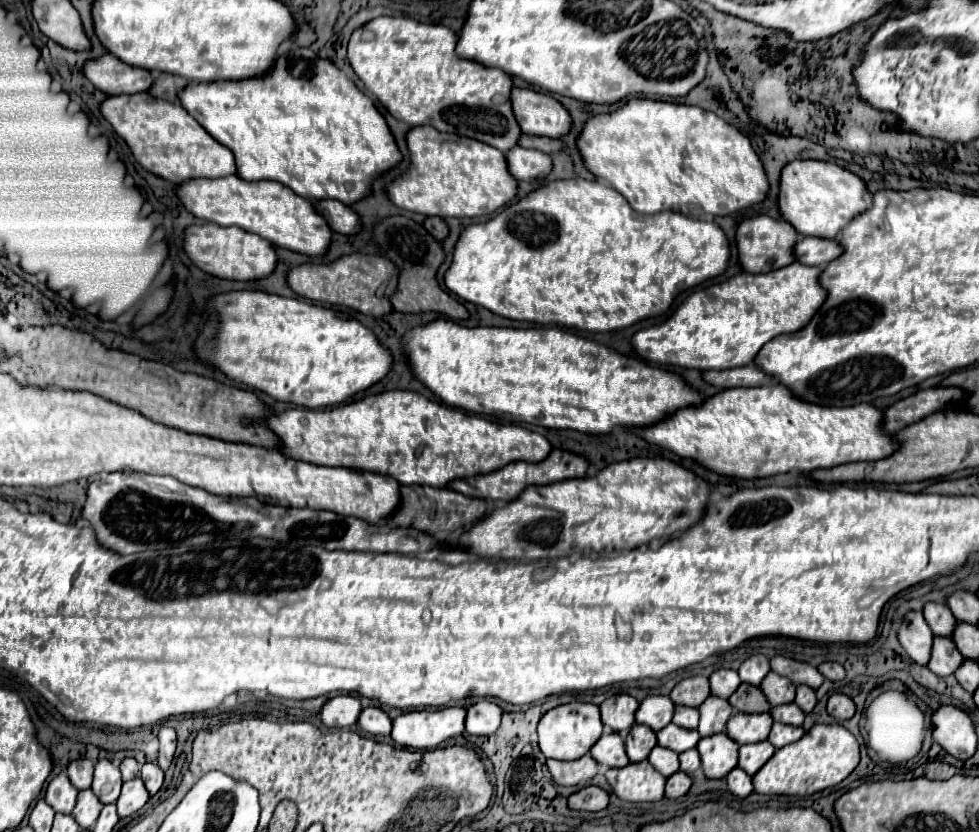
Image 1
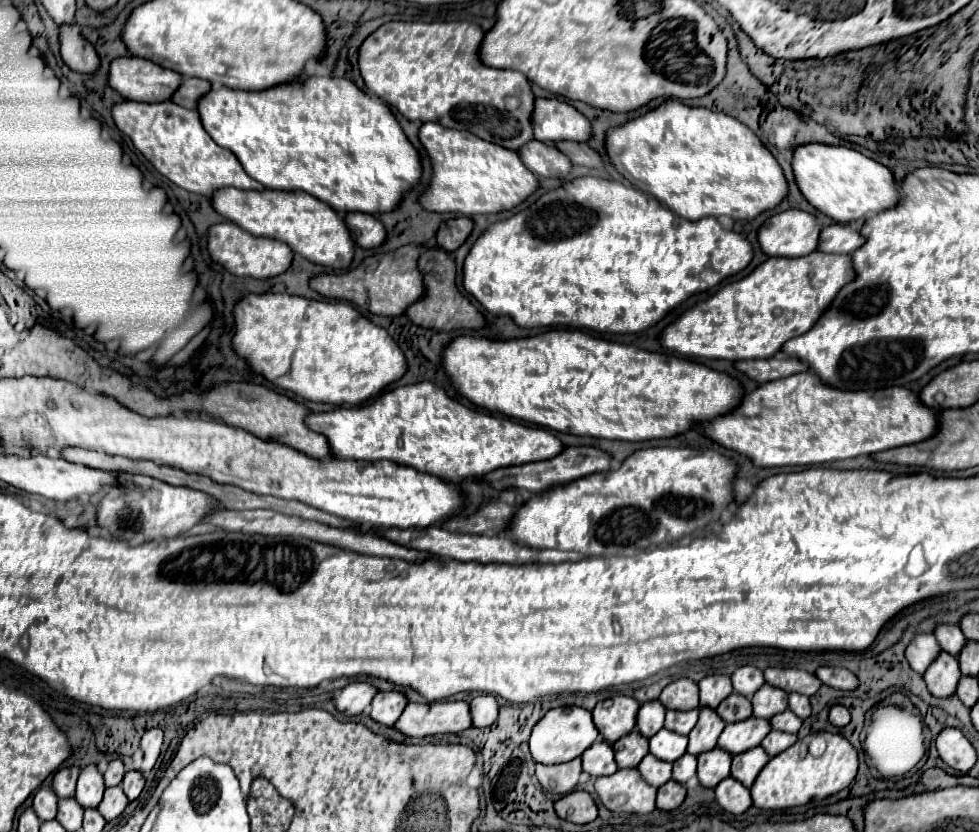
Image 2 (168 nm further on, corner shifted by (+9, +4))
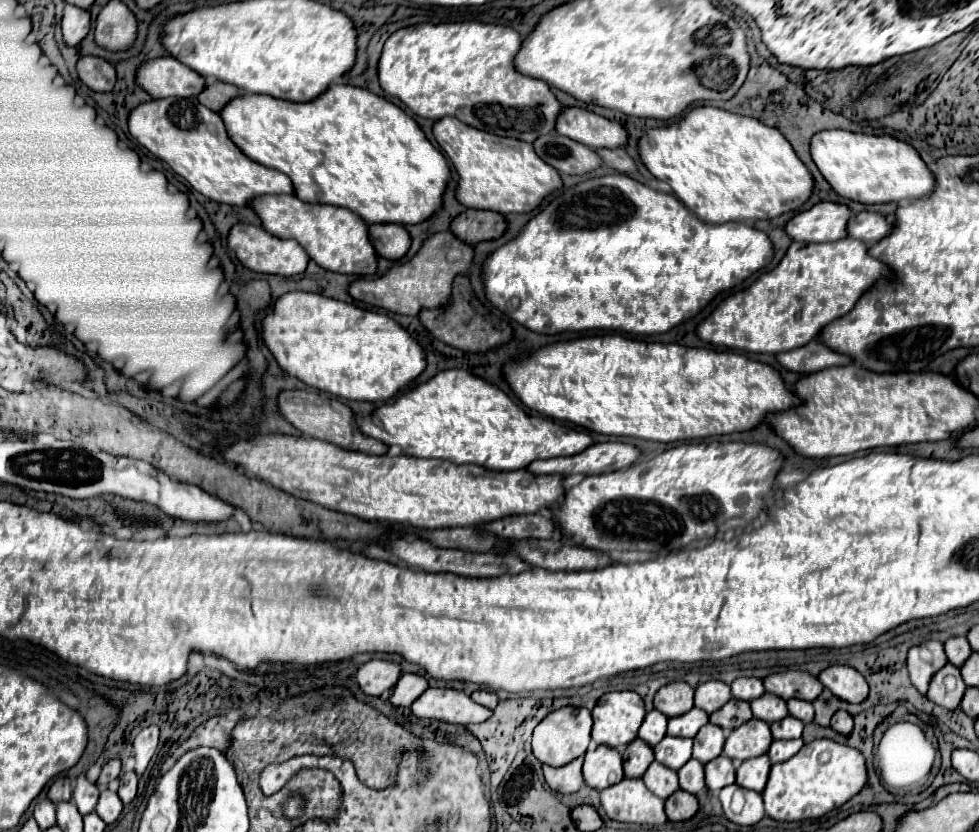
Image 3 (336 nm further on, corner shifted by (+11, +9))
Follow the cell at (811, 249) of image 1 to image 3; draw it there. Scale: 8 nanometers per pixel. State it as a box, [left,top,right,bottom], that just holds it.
[849,212,893,246]

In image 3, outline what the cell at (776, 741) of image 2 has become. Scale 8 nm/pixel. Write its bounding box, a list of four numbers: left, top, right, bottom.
[769,740,803,764]

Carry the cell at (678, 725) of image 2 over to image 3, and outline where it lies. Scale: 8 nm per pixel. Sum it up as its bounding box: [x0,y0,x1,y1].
[669,708,709,738]

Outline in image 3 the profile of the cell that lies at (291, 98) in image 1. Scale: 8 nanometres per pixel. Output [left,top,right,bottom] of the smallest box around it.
[221,84,451,226]

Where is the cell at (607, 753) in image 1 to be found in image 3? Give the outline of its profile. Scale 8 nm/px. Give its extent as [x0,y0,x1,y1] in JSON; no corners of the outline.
[583,746,623,790]

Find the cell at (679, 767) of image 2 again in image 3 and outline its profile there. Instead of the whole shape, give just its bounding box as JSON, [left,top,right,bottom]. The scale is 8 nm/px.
[677,760,705,794]

